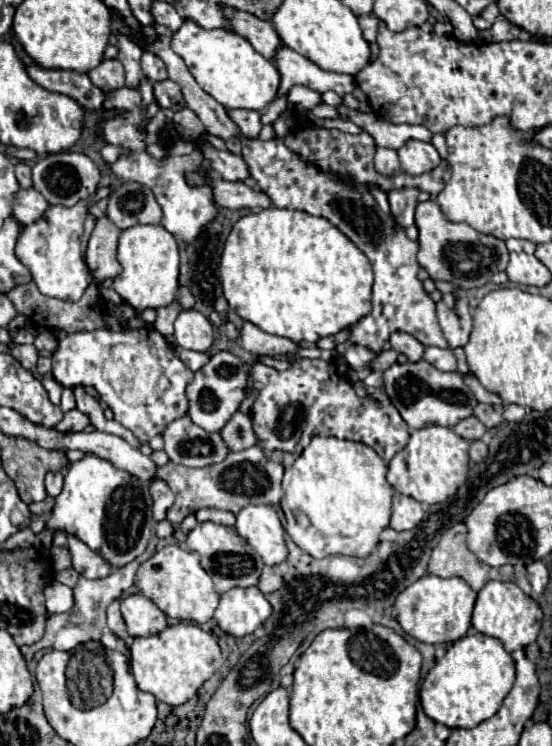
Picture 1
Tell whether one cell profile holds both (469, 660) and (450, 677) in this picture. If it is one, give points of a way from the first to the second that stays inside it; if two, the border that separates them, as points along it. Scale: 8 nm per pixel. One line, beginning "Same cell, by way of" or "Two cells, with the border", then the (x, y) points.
Same cell, by way of (462, 662)

